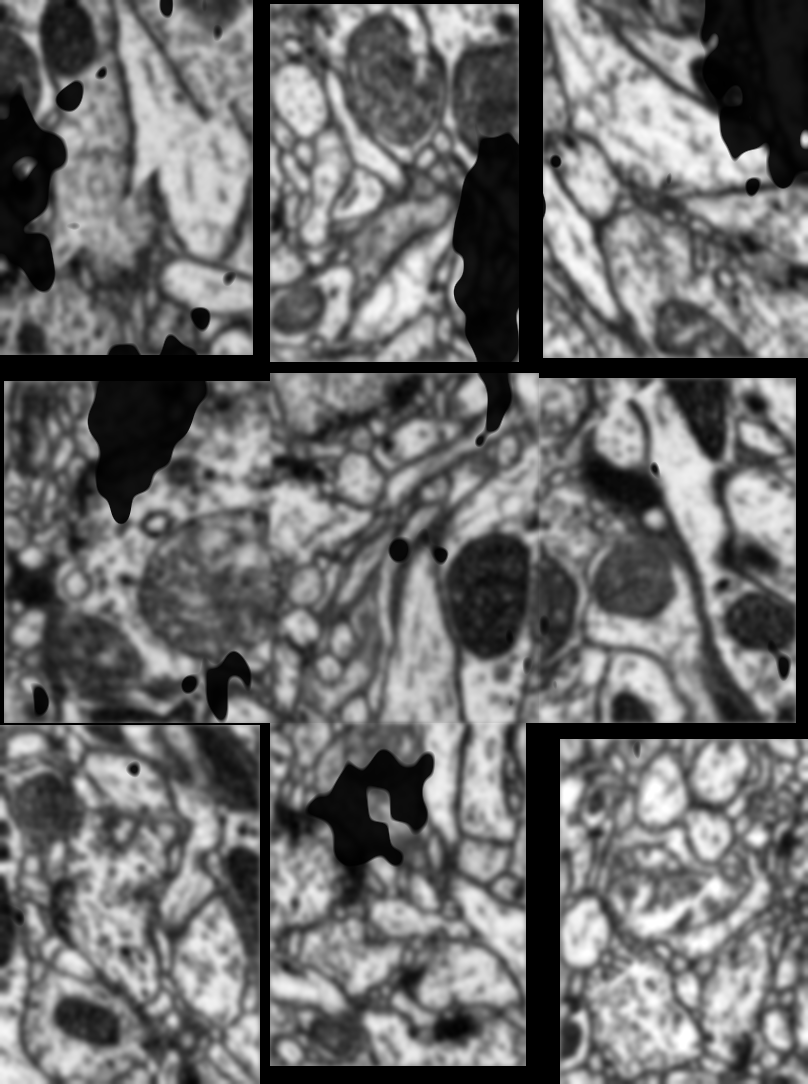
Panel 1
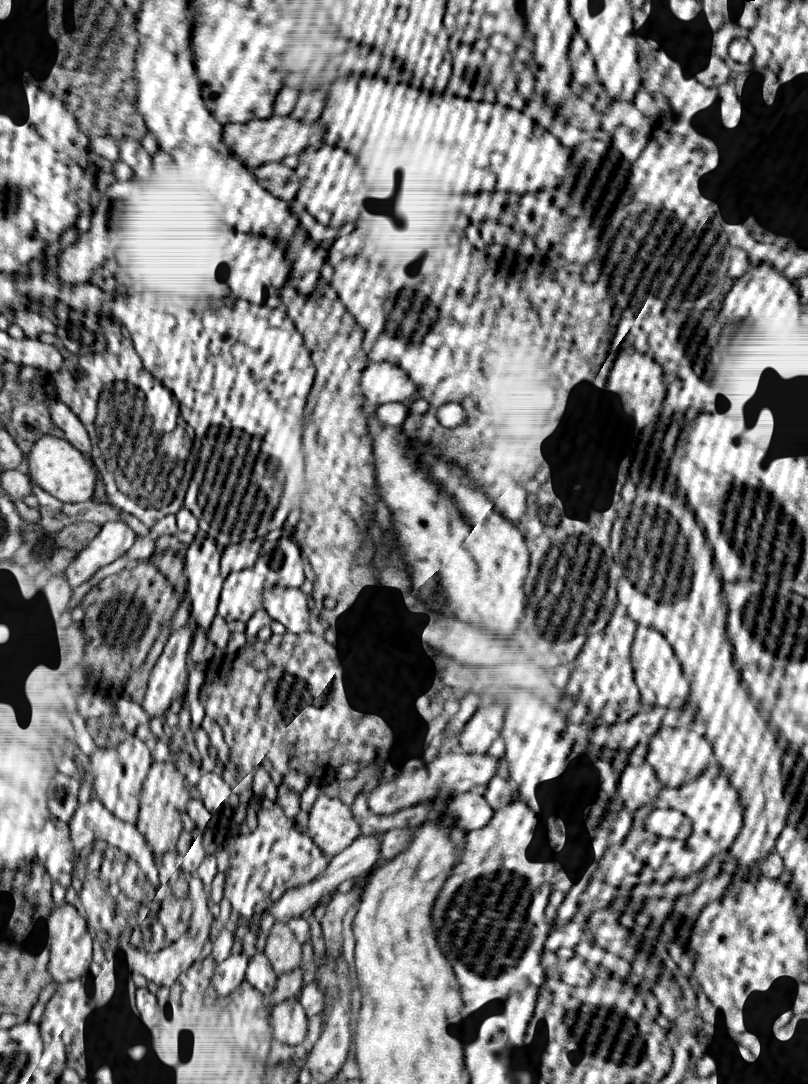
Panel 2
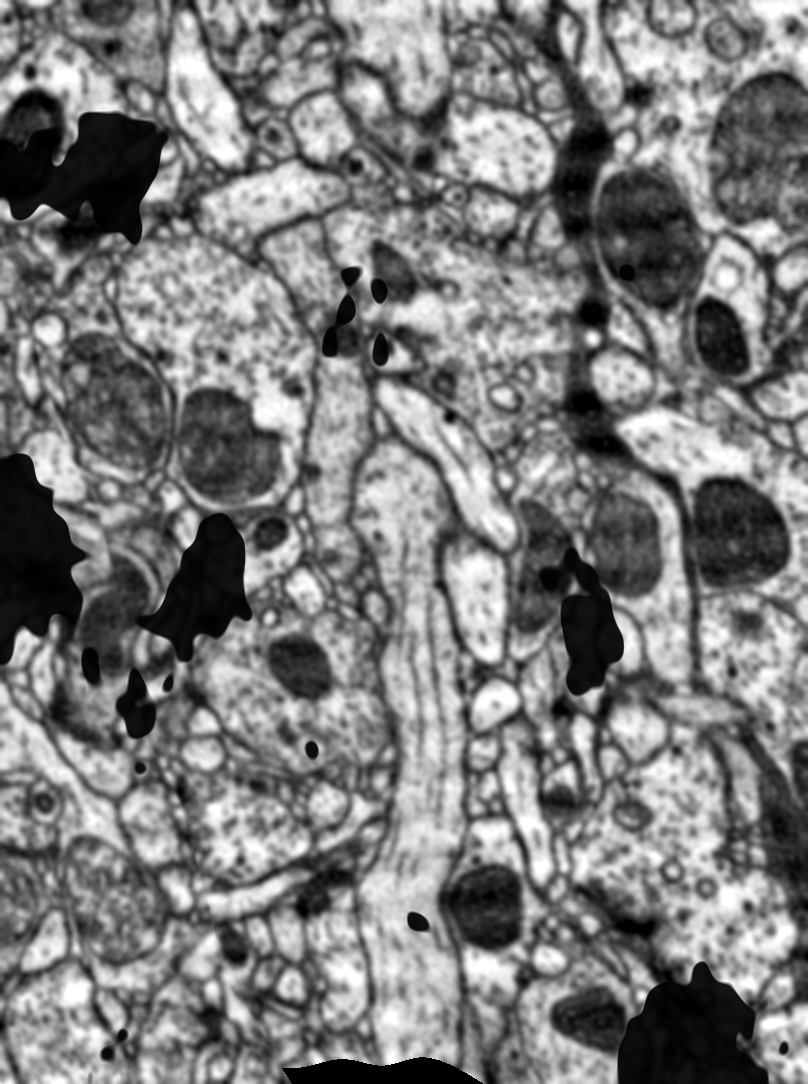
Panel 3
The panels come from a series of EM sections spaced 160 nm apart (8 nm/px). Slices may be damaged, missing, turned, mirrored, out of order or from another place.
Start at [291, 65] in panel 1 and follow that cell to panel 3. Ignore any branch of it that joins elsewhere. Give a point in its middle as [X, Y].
[46, 458]

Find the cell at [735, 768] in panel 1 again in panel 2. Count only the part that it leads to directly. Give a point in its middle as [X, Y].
[163, 795]

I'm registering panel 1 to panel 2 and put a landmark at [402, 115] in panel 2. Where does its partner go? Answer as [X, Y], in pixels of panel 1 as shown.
[638, 99]

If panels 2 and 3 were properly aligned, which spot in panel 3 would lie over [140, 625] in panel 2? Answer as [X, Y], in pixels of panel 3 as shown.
[133, 601]

